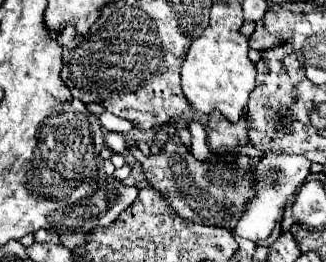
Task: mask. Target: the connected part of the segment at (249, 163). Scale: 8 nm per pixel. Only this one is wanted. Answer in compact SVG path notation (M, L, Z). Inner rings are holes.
M167 141L157 155L145 155L139 149L131 149L135 159L143 165L147 181L153 189L159 189L169 197L169 203L181 217L201 221L203 225L221 225L223 219L235 219L245 211L247 201L253 197L255 187L255 159L241 151L241 147L225 153L213 153L209 161L199 161L183 143Z

